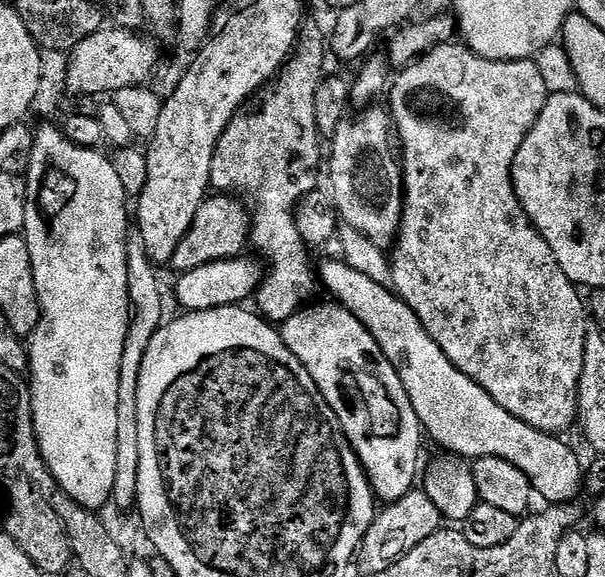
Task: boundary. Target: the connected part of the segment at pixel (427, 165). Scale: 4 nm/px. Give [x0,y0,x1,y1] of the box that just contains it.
[389,44,589,435]

